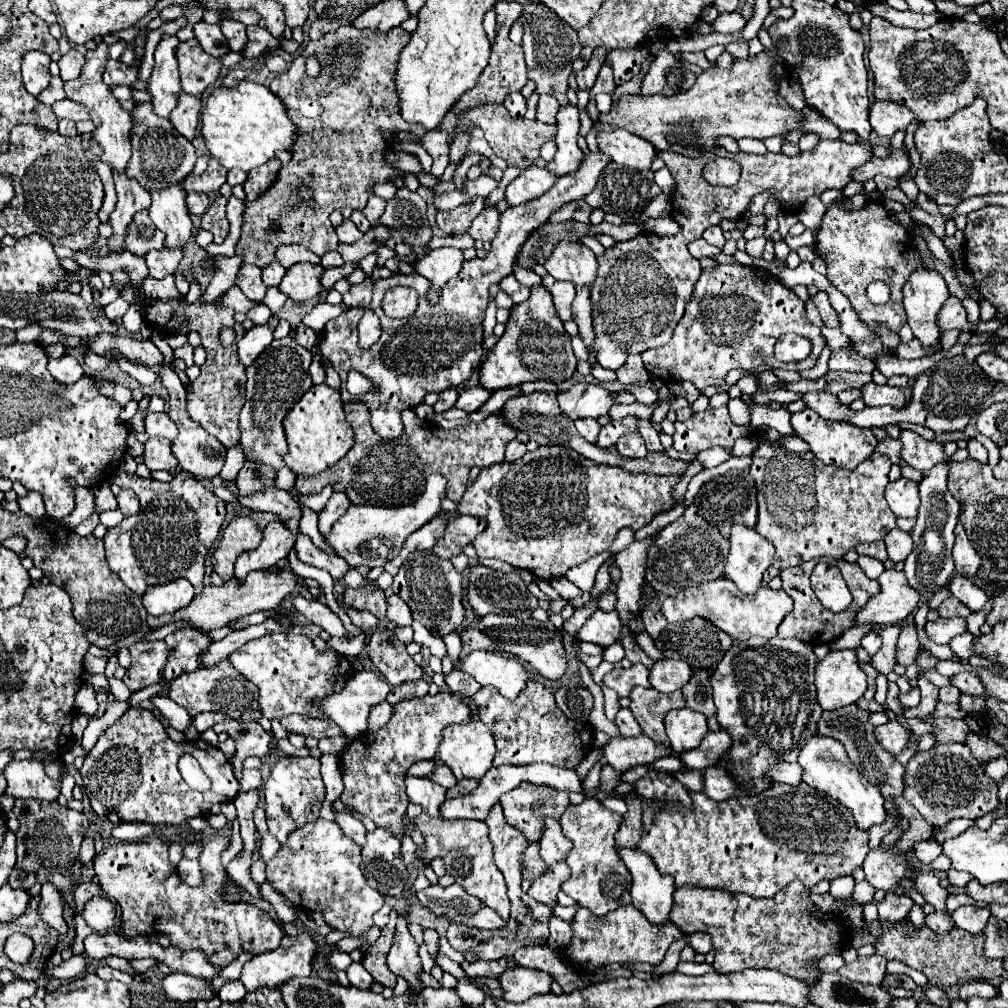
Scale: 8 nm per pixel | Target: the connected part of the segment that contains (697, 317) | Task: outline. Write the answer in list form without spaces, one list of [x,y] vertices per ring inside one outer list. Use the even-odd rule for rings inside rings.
[[[730,263],[730,265],[716,265],[714,271],[704,271],[700,279],[694,285],[692,299],[686,305],[686,313],[680,319],[680,323],[674,329],[674,337],[670,343],[658,347],[658,349],[648,349],[642,353],[644,367],[658,379],[662,381],[692,381],[698,391],[710,387],[710,385],[722,385],[726,379],[726,373],[732,369],[756,369],[760,365],[770,365],[770,367],[784,367],[784,369],[810,369],[816,365],[818,355],[824,347],[826,339],[822,337],[820,329],[812,325],[806,319],[804,311],[804,301],[788,287],[784,287],[772,273],[764,271],[760,275],[760,269],[746,267],[740,263]],[[784,333],[800,333],[808,335],[808,341],[812,343],[812,353],[808,359],[798,361],[798,363],[780,363],[774,357],[774,345],[780,335]]]

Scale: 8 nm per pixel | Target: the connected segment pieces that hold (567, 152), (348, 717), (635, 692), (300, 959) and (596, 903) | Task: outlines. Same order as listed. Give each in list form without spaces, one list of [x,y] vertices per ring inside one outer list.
[[[574,105],[560,107],[556,115],[556,121],[558,121],[558,131],[555,137],[557,151],[554,159],[546,167],[554,171],[558,177],[576,171],[584,156],[577,143],[578,129],[580,129],[578,115],[580,111]]]
[[[360,671],[356,673],[352,679],[348,679],[346,687],[336,693],[336,695],[330,695],[326,699],[320,699],[316,701],[320,705],[320,709],[342,729],[342,733],[346,737],[356,737],[356,735],[362,735],[364,729],[366,729],[366,723],[368,723],[368,717],[370,717],[370,709],[376,707],[378,703],[384,701],[387,695],[391,691],[391,686],[384,680],[384,677],[380,677],[378,673],[374,671]]]
[[[634,687],[630,693],[630,711],[634,713],[636,721],[640,723],[646,737],[654,739],[656,743],[670,743],[664,733],[664,715],[670,709],[684,707],[684,695],[682,691],[674,691],[672,695],[664,695],[662,691],[656,691],[654,687]]]
[[[302,931],[296,935],[294,941],[286,941],[282,939],[280,947],[276,951],[268,951],[268,953],[262,953],[262,955],[254,955],[242,969],[242,977],[240,981],[244,983],[244,987],[248,991],[256,991],[258,987],[262,985],[268,985],[268,987],[276,987],[278,983],[284,983],[292,977],[308,977],[312,973],[312,959],[318,951],[318,943],[310,937],[310,933]]]
[[[586,799],[576,807],[568,807],[560,817],[564,835],[572,841],[572,851],[566,855],[570,867],[570,879],[564,881],[562,891],[570,895],[580,907],[590,909],[594,915],[604,917],[608,911],[614,911],[618,905],[630,903],[630,873],[624,867],[622,859],[616,855],[614,835],[622,823],[622,815],[616,815],[602,807],[598,799]]]

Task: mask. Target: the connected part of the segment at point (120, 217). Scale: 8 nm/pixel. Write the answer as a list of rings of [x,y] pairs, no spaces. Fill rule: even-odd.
[[[116,171],[114,173],[114,183],[116,183],[116,193],[118,193],[118,203],[114,213],[110,215],[110,223],[114,227],[114,237],[108,239],[108,247],[112,251],[124,251],[124,231],[126,225],[132,221],[136,211],[148,209],[150,207],[150,195],[136,183],[136,179],[128,179],[126,171]]]

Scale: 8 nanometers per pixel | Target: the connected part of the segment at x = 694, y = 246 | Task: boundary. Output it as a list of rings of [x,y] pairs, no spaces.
[[[704,239],[692,241],[692,243],[688,245],[688,251],[690,251],[696,259],[700,259],[700,257],[714,257],[714,255],[718,255],[718,253],[720,253],[720,249],[718,249],[718,247],[712,247],[712,245],[710,245],[710,243],[706,243]]]

